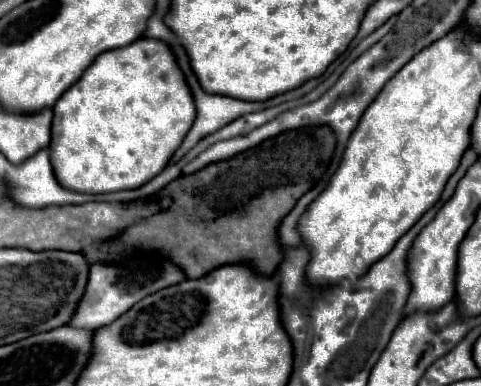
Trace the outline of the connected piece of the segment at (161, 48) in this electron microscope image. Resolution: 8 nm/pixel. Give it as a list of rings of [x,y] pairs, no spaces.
[[[142,37],[138,41],[134,41],[132,45],[126,45],[124,49],[114,49],[108,53],[100,53],[96,57],[96,61],[84,71],[84,77],[80,77],[80,81],[76,85],[72,85],[54,105],[54,121],[52,121],[52,141],[50,141],[50,157],[52,157],[52,165],[56,169],[56,177],[58,181],[72,189],[72,191],[80,191],[80,193],[112,193],[112,191],[122,191],[122,189],[136,189],[140,185],[144,185],[146,181],[150,181],[152,177],[156,177],[170,161],[170,157],[174,155],[174,151],[180,147],[182,139],[186,137],[186,133],[190,131],[192,123],[196,119],[196,105],[194,105],[194,97],[190,93],[190,87],[184,79],[182,69],[176,63],[176,57],[170,49],[170,45],[166,41],[160,39],[148,39]]]

